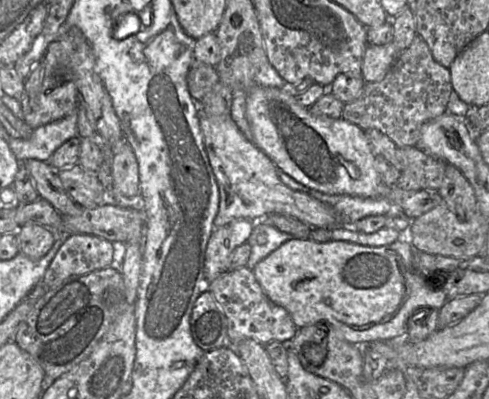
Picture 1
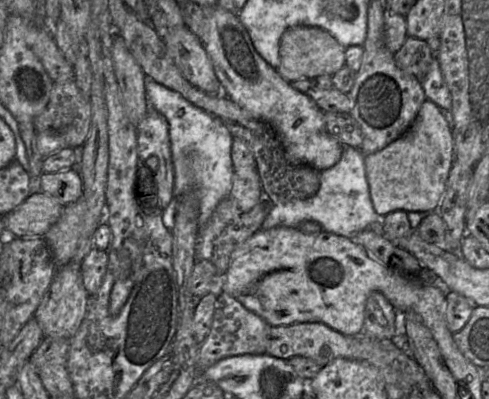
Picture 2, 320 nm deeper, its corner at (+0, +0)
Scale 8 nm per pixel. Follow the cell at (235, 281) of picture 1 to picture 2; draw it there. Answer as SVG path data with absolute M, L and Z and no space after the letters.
M218 292L210 331L200 344L196 359L199 373L221 359L242 354L261 355L266 353L266 340L270 325L258 315L247 310L240 302L224 292Z

